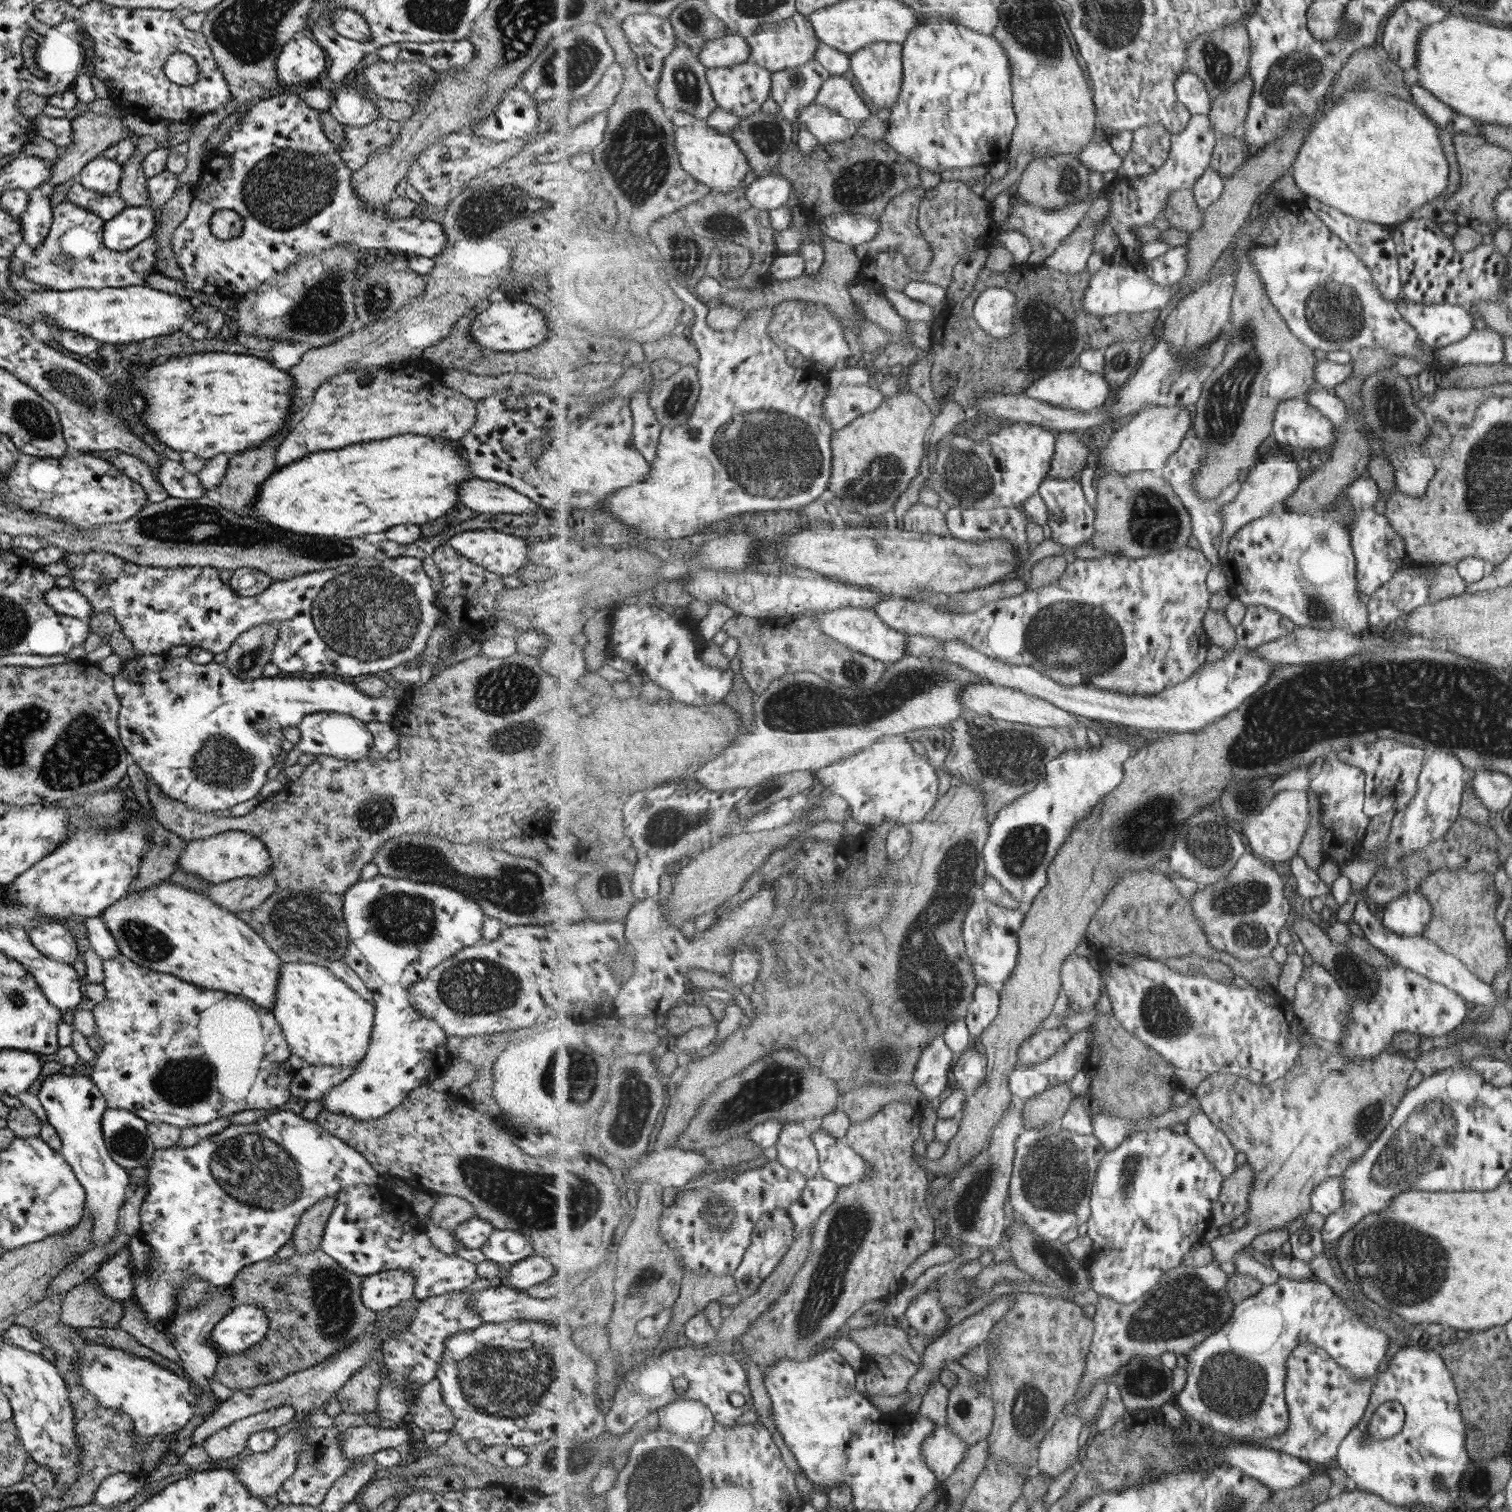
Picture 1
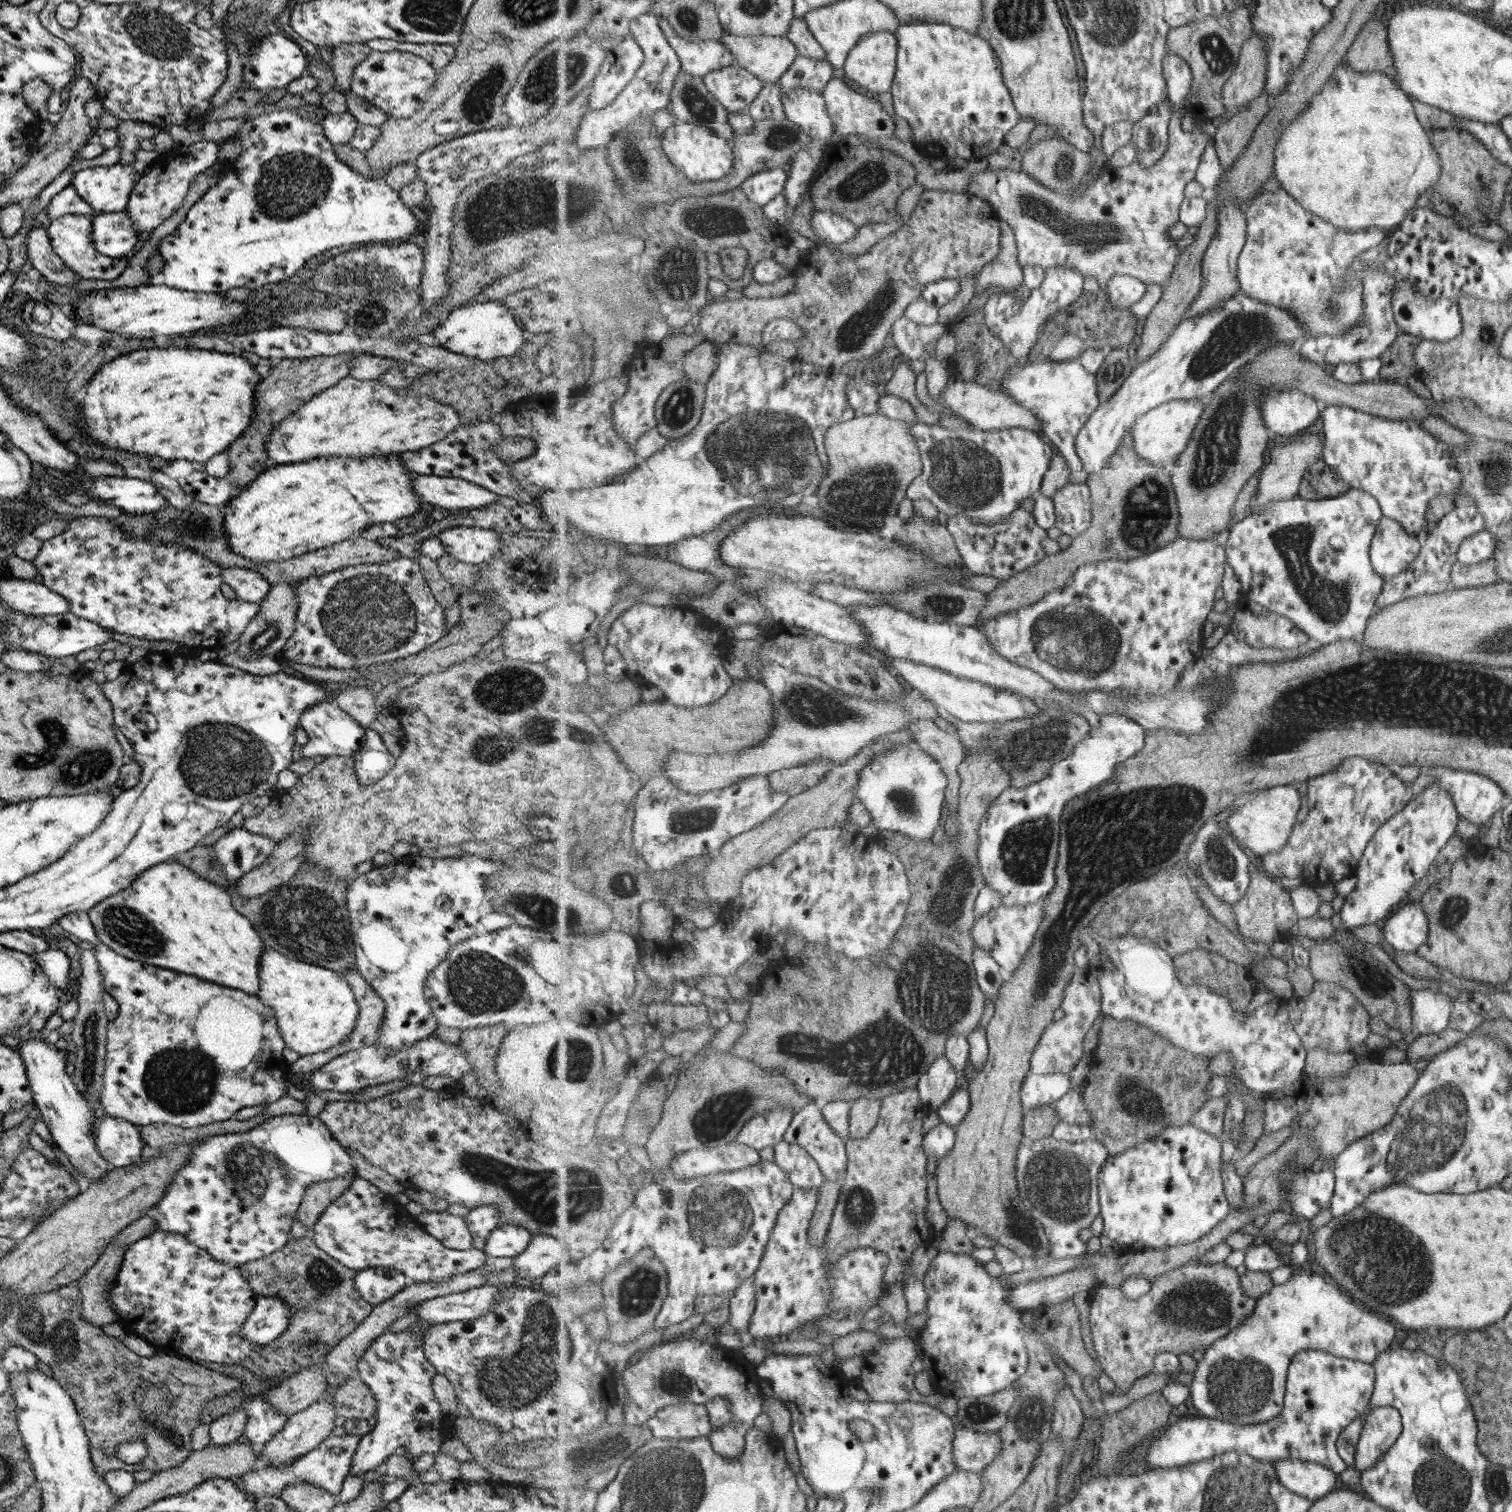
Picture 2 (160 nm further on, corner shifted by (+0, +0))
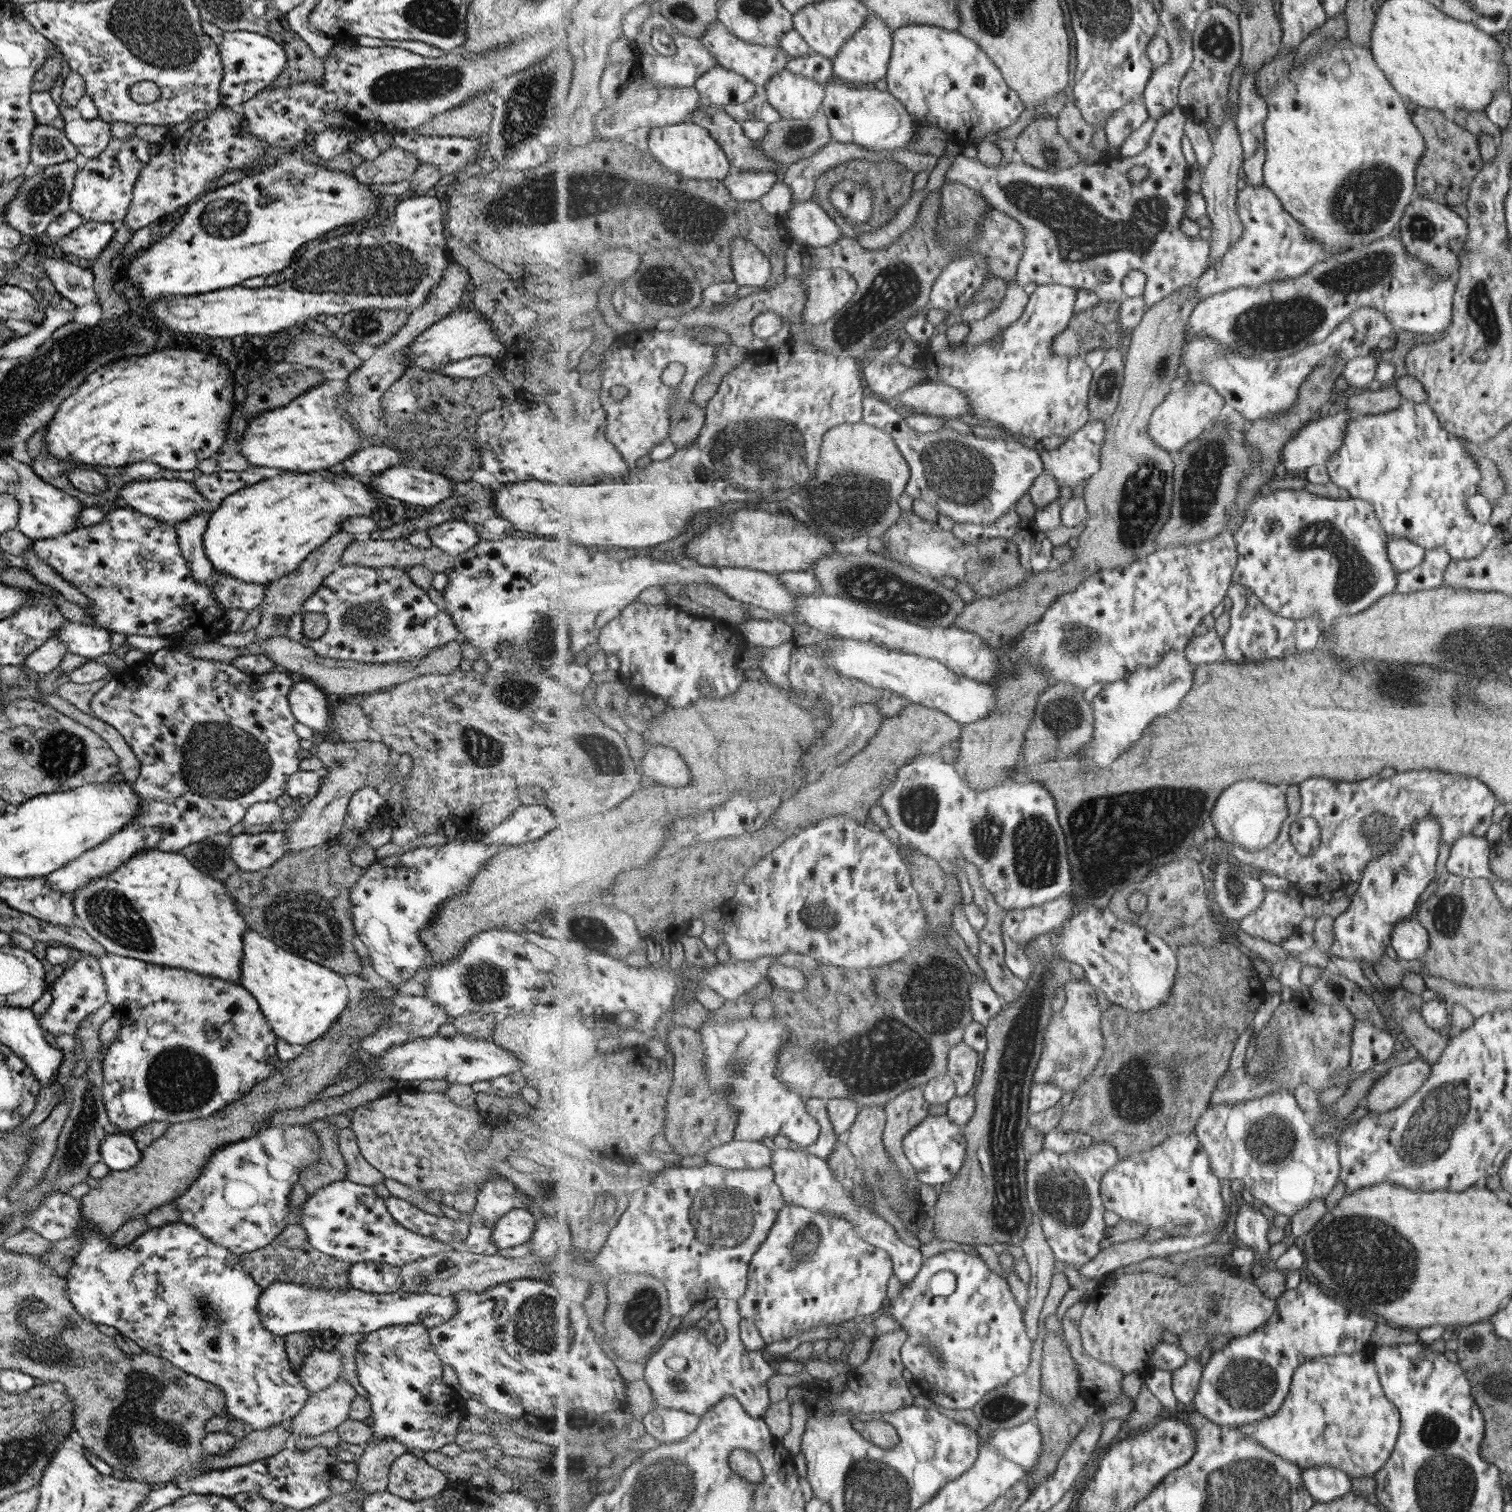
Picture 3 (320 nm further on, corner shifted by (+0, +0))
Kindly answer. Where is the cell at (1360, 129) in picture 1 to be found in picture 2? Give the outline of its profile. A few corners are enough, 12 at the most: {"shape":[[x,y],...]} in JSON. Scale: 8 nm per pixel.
{"shape":[[1347,58],[1274,175],[1349,231],[1391,233],[1440,179],[1391,75]]}

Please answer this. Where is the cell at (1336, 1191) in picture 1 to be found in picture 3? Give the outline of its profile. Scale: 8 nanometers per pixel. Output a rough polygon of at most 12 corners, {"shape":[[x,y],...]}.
{"shape":[[1289,1090],[1209,1105],[1212,1172],[1294,1215],[1341,1180]]}

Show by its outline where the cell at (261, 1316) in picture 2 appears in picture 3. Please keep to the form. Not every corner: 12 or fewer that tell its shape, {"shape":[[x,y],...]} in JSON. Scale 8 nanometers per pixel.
{"shape":[[273,1281],[257,1299],[273,1336],[427,1328],[451,1293],[391,1293]]}

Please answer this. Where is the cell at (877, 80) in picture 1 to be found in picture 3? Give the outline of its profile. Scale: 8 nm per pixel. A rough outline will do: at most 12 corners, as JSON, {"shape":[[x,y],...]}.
{"shape":[[869,14],[832,60],[835,78],[888,75],[893,29]]}

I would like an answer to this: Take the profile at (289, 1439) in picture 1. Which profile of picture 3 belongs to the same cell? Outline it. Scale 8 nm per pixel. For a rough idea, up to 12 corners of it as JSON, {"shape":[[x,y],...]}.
{"shape":[[343,1378],[309,1393],[291,1440],[333,1430],[355,1395]]}

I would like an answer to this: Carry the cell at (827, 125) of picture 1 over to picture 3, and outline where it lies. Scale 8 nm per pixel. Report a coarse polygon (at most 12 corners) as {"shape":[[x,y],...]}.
{"shape":[[788,68],[765,86],[785,119],[812,119],[826,85]]}

